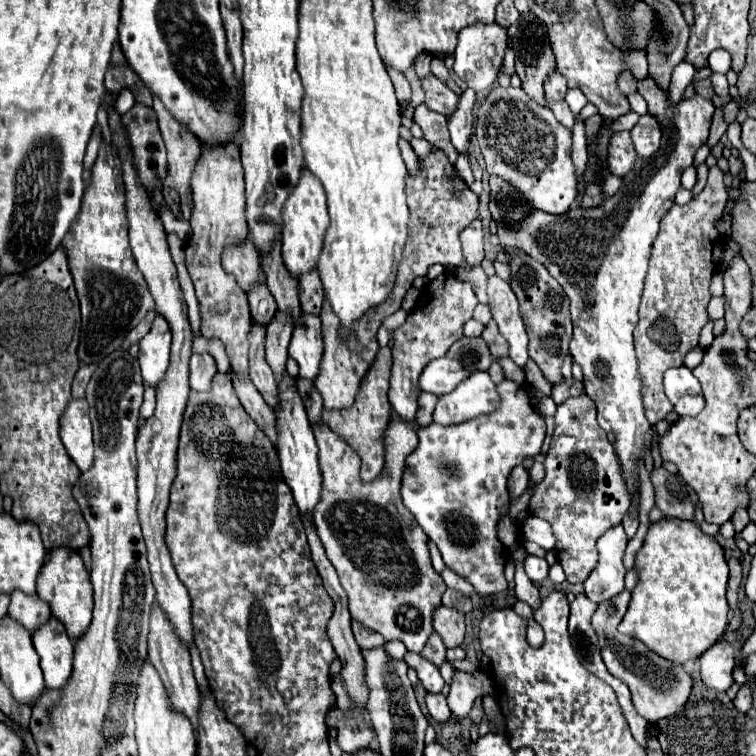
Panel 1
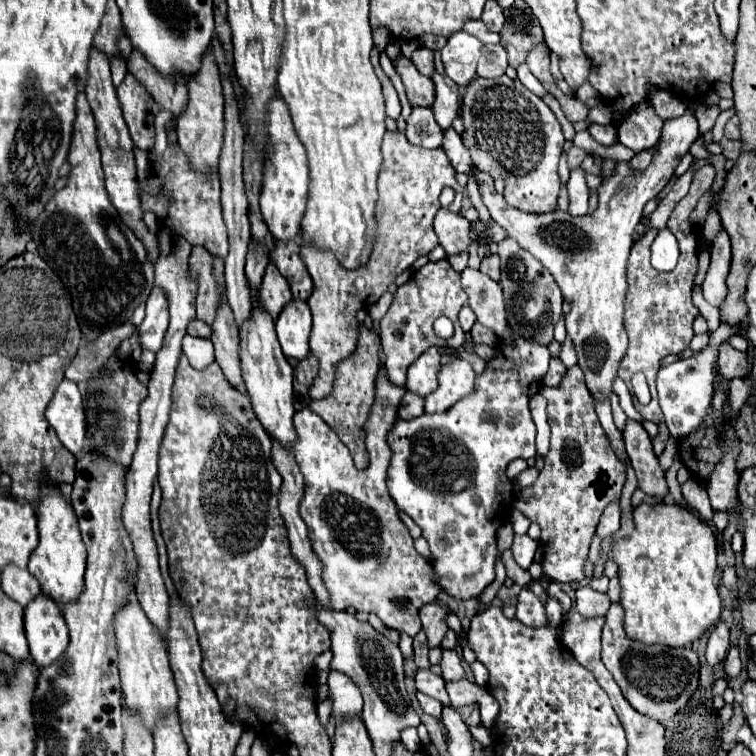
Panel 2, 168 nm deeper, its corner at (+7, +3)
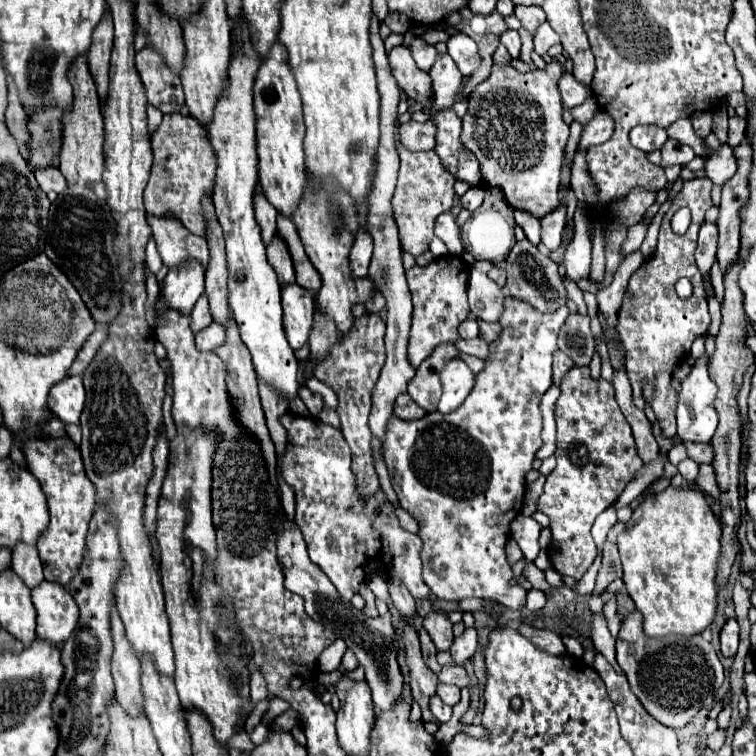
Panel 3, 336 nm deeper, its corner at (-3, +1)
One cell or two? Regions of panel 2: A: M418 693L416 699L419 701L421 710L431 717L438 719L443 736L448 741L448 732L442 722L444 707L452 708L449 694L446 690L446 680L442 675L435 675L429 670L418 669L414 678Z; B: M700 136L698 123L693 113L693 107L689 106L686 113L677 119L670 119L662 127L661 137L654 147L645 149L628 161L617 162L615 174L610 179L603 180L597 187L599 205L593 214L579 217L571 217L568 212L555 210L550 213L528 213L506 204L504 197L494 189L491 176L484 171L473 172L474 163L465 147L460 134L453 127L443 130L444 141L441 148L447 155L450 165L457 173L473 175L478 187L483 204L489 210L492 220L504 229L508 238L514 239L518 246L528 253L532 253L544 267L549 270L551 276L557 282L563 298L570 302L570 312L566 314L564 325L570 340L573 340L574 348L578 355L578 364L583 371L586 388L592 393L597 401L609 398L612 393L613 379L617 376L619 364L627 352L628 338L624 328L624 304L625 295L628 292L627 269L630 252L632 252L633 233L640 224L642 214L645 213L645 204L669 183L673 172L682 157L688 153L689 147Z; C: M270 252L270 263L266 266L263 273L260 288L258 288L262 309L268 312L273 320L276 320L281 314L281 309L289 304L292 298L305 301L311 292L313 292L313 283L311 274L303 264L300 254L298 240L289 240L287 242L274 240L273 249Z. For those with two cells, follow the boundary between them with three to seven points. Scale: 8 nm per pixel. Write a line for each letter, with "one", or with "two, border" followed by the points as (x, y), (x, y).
A: two, border (418, 692), (424, 692), (436, 698), (444, 706)
B: one
C: two, border (270, 262), (275, 265), (288, 283), (292, 297)

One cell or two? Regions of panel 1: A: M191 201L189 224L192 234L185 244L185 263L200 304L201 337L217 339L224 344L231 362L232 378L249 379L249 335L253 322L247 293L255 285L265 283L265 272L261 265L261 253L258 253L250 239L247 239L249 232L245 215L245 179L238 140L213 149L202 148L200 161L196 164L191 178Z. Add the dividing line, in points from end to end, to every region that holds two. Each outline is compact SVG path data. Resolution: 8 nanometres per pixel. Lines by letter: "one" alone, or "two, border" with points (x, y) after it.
A: two, border (247, 239), (226, 247), (221, 258), (223, 268), (228, 270), (247, 292)

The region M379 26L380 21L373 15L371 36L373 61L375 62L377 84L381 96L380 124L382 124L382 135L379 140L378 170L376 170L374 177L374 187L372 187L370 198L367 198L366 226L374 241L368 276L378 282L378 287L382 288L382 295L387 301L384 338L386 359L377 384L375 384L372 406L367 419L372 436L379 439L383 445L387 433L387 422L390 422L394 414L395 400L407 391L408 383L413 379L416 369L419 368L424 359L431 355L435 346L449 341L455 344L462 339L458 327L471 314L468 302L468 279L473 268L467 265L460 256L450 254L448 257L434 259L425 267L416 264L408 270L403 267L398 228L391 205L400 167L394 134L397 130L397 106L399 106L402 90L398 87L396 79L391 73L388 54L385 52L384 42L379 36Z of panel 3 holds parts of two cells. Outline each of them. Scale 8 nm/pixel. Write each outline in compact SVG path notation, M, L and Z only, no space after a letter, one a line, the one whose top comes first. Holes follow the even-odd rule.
M372 16L372 46L373 61L375 62L377 84L381 96L380 124L382 124L382 135L379 140L378 148L378 170L374 177L374 187L372 187L370 198L367 198L368 213L366 215L366 226L374 241L373 256L369 267L371 279L378 282L378 287L382 288L382 295L386 299L386 333L384 345L386 359L381 368L377 384L372 395L372 406L368 419L369 429L372 436L385 444L387 433L387 422L390 422L394 414L395 400L399 395L407 391L408 383L415 375L415 368L411 367L407 357L407 347L409 332L412 324L412 297L406 281L406 269L403 267L402 252L398 236L398 228L395 224L391 198L398 179L400 159L395 146L395 132L397 130L399 101L402 90L397 85L395 77L391 73L388 54L385 52L384 42L379 36L380 21L376 16Z
M460 256L439 257L425 267L419 265L406 270L406 281L412 297L412 324L409 332L407 357L411 367L419 368L435 346L449 342L455 344L462 338L458 327L470 314L468 279L473 270Z

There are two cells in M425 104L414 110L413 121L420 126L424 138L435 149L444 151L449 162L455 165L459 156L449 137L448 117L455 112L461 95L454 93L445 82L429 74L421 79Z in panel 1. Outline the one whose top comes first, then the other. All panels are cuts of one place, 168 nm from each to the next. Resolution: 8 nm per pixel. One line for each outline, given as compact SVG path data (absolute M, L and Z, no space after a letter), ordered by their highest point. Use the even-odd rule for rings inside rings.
M429 74L421 79L421 86L425 93L425 106L433 112L438 112L446 117L452 116L455 112L461 95L454 93L445 82Z
M420 105L414 110L413 118L413 121L420 126L424 133L424 138L435 149L444 151L449 162L455 165L459 154L453 148L449 137L448 117L438 112L433 112L425 105Z

